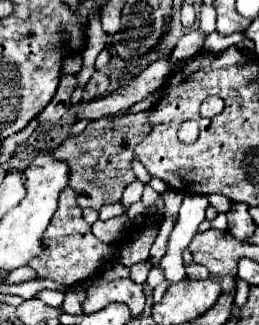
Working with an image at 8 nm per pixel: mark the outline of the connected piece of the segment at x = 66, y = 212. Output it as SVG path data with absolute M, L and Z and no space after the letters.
M64 189L58 199L58 209L54 219L50 221L48 229L44 231L44 247L46 251L36 257L36 261L30 261L30 267L46 279L52 279L64 287L74 287L76 283L82 283L90 279L90 275L96 273L96 269L104 267L104 263L122 263L122 265L132 265L140 261L148 261L150 257L150 247L158 235L158 223L146 221L146 229L132 233L126 241L122 243L102 243L96 239L90 231L90 225L82 219L82 209L78 205L72 207L72 193Z

